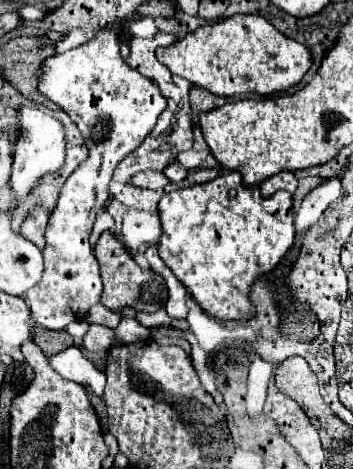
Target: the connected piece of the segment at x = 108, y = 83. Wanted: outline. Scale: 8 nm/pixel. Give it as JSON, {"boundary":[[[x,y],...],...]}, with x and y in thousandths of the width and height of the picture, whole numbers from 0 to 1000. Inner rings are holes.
{"boundary":[[[340,43],[283,60],[261,85],[130,124],[108,154],[113,200],[164,222],[204,252],[255,320],[255,337],[232,345],[176,397],[159,448],[142,456],[130,486],[119,597],[74,623],[91,682],[102,695],[136,704],[176,704],[198,687],[232,682],[249,657],[283,644],[289,597],[249,516],[272,452],[289,448],[312,422],[306,392],[323,354],[408,303],[470,230],[470,209],[448,183],[346,128],[334,81],[346,60]]]}

